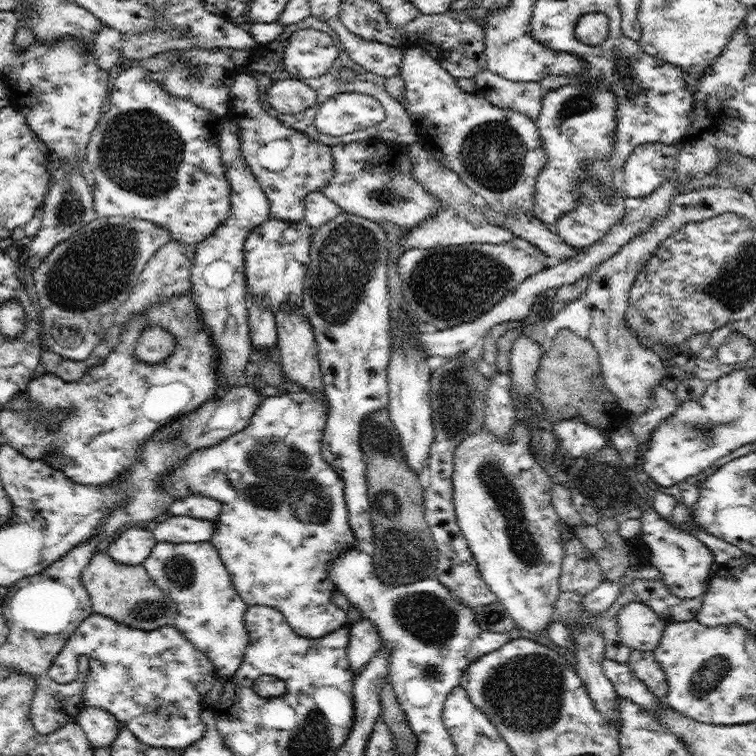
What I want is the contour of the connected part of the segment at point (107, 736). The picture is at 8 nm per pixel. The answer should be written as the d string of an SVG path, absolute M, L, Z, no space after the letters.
M84 706L77 717L77 724L84 730L89 744L95 750L107 750L118 737L122 725L111 712L98 707Z

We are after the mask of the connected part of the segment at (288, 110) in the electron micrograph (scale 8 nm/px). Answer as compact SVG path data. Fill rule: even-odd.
M283 78L268 90L269 104L276 111L288 115L300 114L317 101L317 94L304 80Z

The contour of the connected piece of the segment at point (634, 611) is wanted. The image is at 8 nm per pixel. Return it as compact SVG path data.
M640 601L625 604L617 619L619 638L633 650L655 651L667 625L651 606Z

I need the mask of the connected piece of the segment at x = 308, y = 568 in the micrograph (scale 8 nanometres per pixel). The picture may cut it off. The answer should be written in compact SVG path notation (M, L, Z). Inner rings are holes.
M302 390L298 393L283 391L280 395L265 397L250 419L248 426L242 429L242 432L235 432L233 435L226 437L221 443L216 446L193 452L176 471L168 471L165 475L159 478L157 484L159 488L166 494L173 496L174 499L182 499L191 494L201 494L202 496L209 496L215 498L222 503L222 512L220 512L217 519L218 533L215 534L209 541L218 549L222 562L226 565L227 571L232 575L236 592L242 597L242 600L249 606L262 605L277 608L286 619L286 622L297 632L300 636L305 636L309 639L317 639L329 632L334 632L340 627L347 624L346 613L344 609L338 608L336 604L332 603L330 597L333 592L337 590L336 583L329 579L329 566L331 562L336 560L347 548L356 547L357 538L354 531L351 530L348 521L348 509L345 501L344 487L342 478L335 472L322 456L322 439L324 436L325 424L327 421L329 411L329 404L325 394L312 394L307 390ZM236 472L240 474L238 480L232 480L230 474Z

